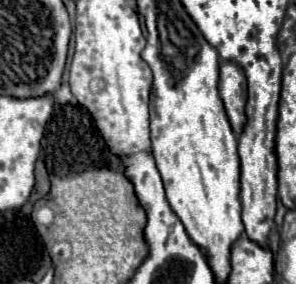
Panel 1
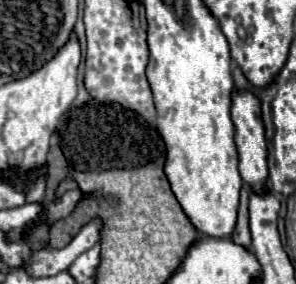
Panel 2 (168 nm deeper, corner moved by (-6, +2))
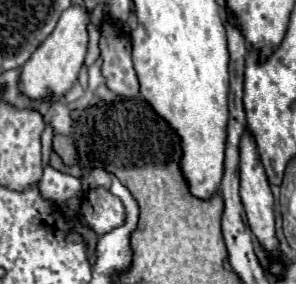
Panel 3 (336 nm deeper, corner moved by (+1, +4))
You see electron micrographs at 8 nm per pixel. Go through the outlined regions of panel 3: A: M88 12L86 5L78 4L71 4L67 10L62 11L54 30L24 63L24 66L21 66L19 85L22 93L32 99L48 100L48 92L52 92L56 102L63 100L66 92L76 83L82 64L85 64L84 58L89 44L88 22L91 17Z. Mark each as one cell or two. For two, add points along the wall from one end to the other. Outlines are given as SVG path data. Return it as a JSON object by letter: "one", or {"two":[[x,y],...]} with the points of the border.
{"A":"one"}

